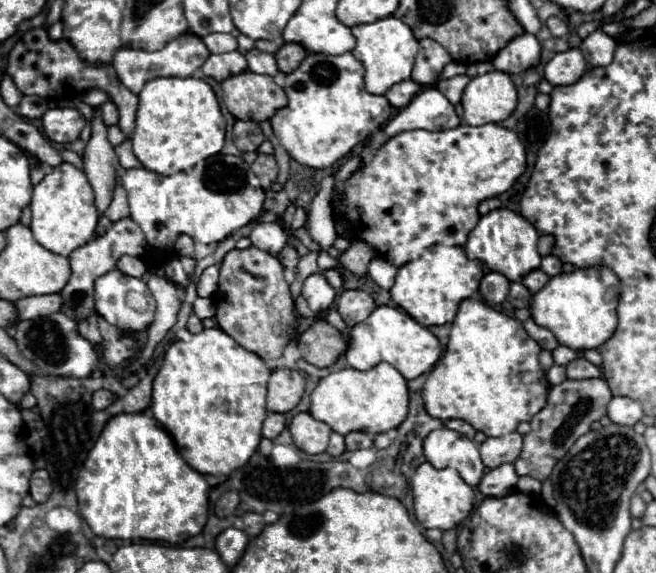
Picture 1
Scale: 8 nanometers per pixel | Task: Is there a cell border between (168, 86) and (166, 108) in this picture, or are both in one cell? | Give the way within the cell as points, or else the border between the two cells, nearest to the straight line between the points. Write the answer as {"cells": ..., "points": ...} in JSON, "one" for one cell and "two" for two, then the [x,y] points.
{"cells":"one","points":[[167,108]]}

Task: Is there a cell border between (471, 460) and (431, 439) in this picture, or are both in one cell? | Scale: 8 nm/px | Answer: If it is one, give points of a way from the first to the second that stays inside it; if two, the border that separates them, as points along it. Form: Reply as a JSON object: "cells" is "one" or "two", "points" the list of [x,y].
{"cells":"one","points":[[471,454],[443,454]]}

